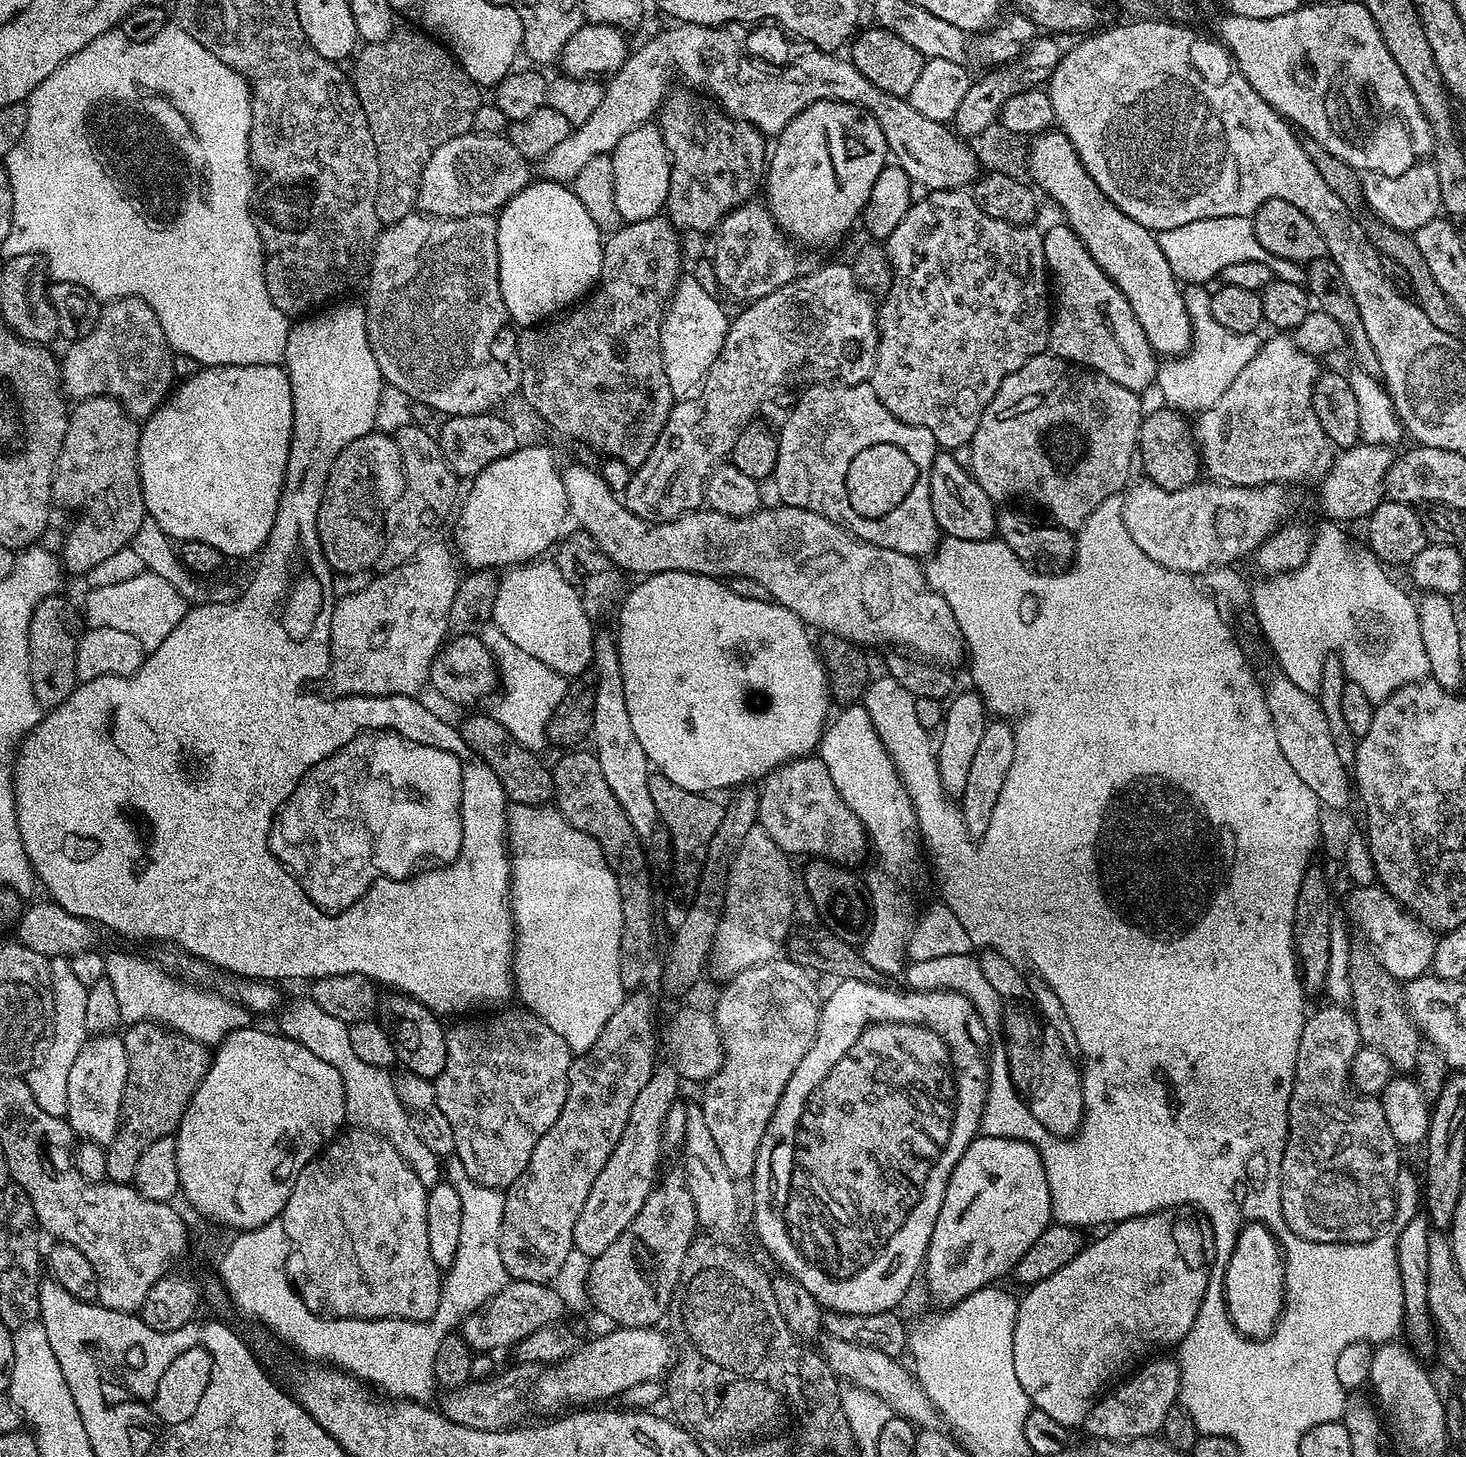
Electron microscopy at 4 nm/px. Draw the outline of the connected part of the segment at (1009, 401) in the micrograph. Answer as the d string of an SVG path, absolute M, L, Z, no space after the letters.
M1055 354L1032 356L1021 368L1014 370L1014 374L1010 374L1004 379L1002 386L996 391L994 398L988 403L978 422L978 430L970 445L972 477L976 479L978 486L982 486L982 490L986 490L986 494L993 502L1008 500L1011 496L1033 496L1056 519L1053 521L1059 527L1078 530L1086 522L1086 518L1090 518L1090 514L1094 514L1094 510L1098 510L1098 506L1102 506L1102 502L1106 498L1117 495L1121 491L1119 488L1123 489L1129 483L1128 475L1132 472L1132 464L1134 468L1134 457L1137 455L1140 443L1140 421L1146 415L1145 409L1140 409L1140 399L1141 397L1137 393L1132 392L1126 386L1118 386L1118 382L1106 378L1102 373L1063 360L1061 356Z

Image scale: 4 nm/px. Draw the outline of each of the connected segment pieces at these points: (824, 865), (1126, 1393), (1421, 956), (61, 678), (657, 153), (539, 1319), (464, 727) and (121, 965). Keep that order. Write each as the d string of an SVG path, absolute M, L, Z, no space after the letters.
M812 858L805 864L804 888L817 914L824 919L823 927L848 944L863 945L870 931L870 897L865 881L861 877L859 880L851 867L834 864L827 858Z
M1175 1359L1151 1360L1137 1367L1134 1374L1129 1375L1123 1382L1117 1383L1103 1397L1102 1406L1092 1409L1090 1420L1091 1424L1093 1423L1093 1437L1106 1440L1137 1440L1159 1433L1163 1429L1166 1414L1177 1403L1180 1394L1180 1365Z
M1353 887L1351 891L1348 896L1348 916L1364 931L1363 939L1374 946L1380 965L1401 982L1425 975L1432 966L1437 937L1412 913L1404 911L1400 903L1383 888Z
M64 594L47 596L34 610L30 618L30 666L32 667L32 685L40 707L51 710L67 705L72 699L72 692L77 686L76 655L78 654L78 631L76 627L82 624L82 612L64 597Z
M649 122L632 128L610 155L614 162L614 203L618 205L621 221L633 224L651 216L659 217L668 202L672 169L659 123Z
M512 1280L501 1292L494 1294L490 1302L486 1302L477 1312L464 1317L458 1334L476 1354L492 1352L495 1348L508 1350L539 1328L555 1325L563 1312L566 1312L566 1307L555 1287L538 1282Z
M490 714L468 716L458 724L458 731L472 753L498 774L498 782L502 782L502 790L512 804L547 805L553 799L552 768L544 765L537 753L518 743L502 722Z
M112 952L104 956L104 961L106 979L114 986L118 1014L125 1025L151 1021L209 1046L219 1046L234 1030L249 1027L250 1013L235 999L183 984L170 973L163 972L152 960L143 960L132 952Z

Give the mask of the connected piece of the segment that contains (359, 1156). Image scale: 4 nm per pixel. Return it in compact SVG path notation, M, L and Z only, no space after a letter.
M363 1130L348 1131L337 1135L336 1139L320 1155L315 1156L305 1166L302 1174L298 1174L298 1182L294 1186L282 1213L288 1243L295 1251L296 1248L300 1251L300 1256L304 1259L304 1264L308 1267L313 1282L320 1287L321 1294L328 1299L328 1304L336 1311L333 1313L337 1317L354 1320L429 1320L440 1305L442 1269L436 1265L434 1258L430 1258L430 1242L426 1242L426 1198L428 1197L428 1189L424 1188L406 1159L398 1154L398 1150L390 1144L386 1137L380 1137L374 1132Z

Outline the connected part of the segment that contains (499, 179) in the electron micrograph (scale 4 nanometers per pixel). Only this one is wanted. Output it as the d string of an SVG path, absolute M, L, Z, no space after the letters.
M470 131L442 142L420 175L416 203L421 213L446 218L492 216L519 194L533 179L530 161L508 141L507 135L483 136Z

